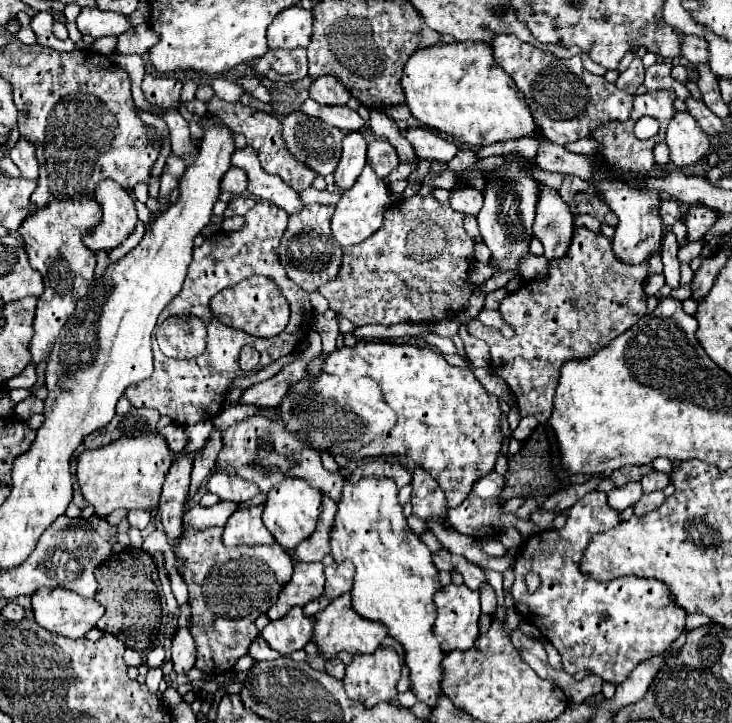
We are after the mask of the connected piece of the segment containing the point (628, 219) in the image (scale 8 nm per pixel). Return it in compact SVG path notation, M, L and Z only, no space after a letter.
M594 174L592 186L604 196L610 210L618 216L616 234L612 238L612 252L614 256L624 264L642 264L650 256L660 252L660 240L662 240L662 218L658 214L660 194L642 190L640 186L630 186L624 182L614 182L610 178L604 178L600 174Z

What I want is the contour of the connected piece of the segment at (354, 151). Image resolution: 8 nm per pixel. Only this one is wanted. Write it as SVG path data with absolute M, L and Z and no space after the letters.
M352 130L342 140L342 158L334 172L336 184L348 190L356 182L364 166L366 166L366 140L360 130Z

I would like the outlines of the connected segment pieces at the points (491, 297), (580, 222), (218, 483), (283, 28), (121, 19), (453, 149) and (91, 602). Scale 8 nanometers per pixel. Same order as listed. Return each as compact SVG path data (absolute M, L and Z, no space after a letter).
M500 288L500 290L494 290L494 292L486 294L486 302L484 302L484 308L486 308L486 310L498 310L498 304L502 302L502 298L504 298L506 294L508 294L508 292L506 292L504 288Z
M582 214L582 216L574 216L574 228L588 228L588 230L592 230L592 232L600 232L600 222L594 218L594 216L590 216L590 214Z
M214 472L208 478L208 490L230 502L248 502L260 494L260 488L256 484L246 484L246 480L226 476L226 472Z
M304 8L282 10L268 28L270 50L306 48L312 36L312 12Z
M82 8L80 16L76 18L78 30L82 34L100 38L100 36L120 36L132 30L128 16L120 12L102 12L98 8Z
M408 126L406 140L412 144L418 158L432 158L438 162L448 162L458 152L458 146L452 140L446 140L424 126Z
M38 588L32 594L32 608L38 626L72 640L86 638L86 634L96 626L96 622L104 614L104 606L98 604L94 598L78 596L76 592L70 592L66 588Z

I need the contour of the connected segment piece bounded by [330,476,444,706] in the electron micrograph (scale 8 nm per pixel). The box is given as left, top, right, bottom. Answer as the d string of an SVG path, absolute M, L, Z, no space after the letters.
M366 476L358 482L350 482L344 478L338 512L330 532L330 554L336 562L350 560L354 564L356 574L350 592L354 610L368 620L388 626L388 634L406 650L404 662L410 668L410 688L420 702L434 706L436 696L440 694L440 660L444 652L432 632L436 620L432 598L442 586L428 546L408 528L394 480Z

